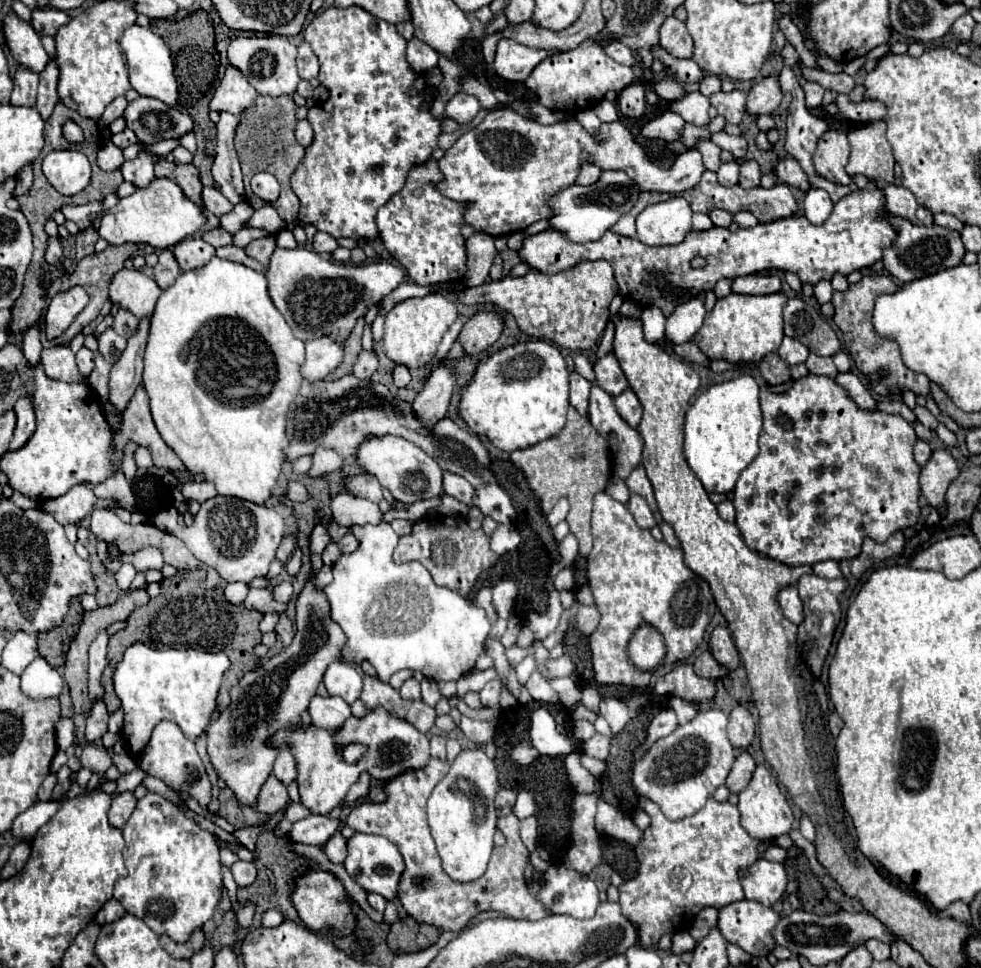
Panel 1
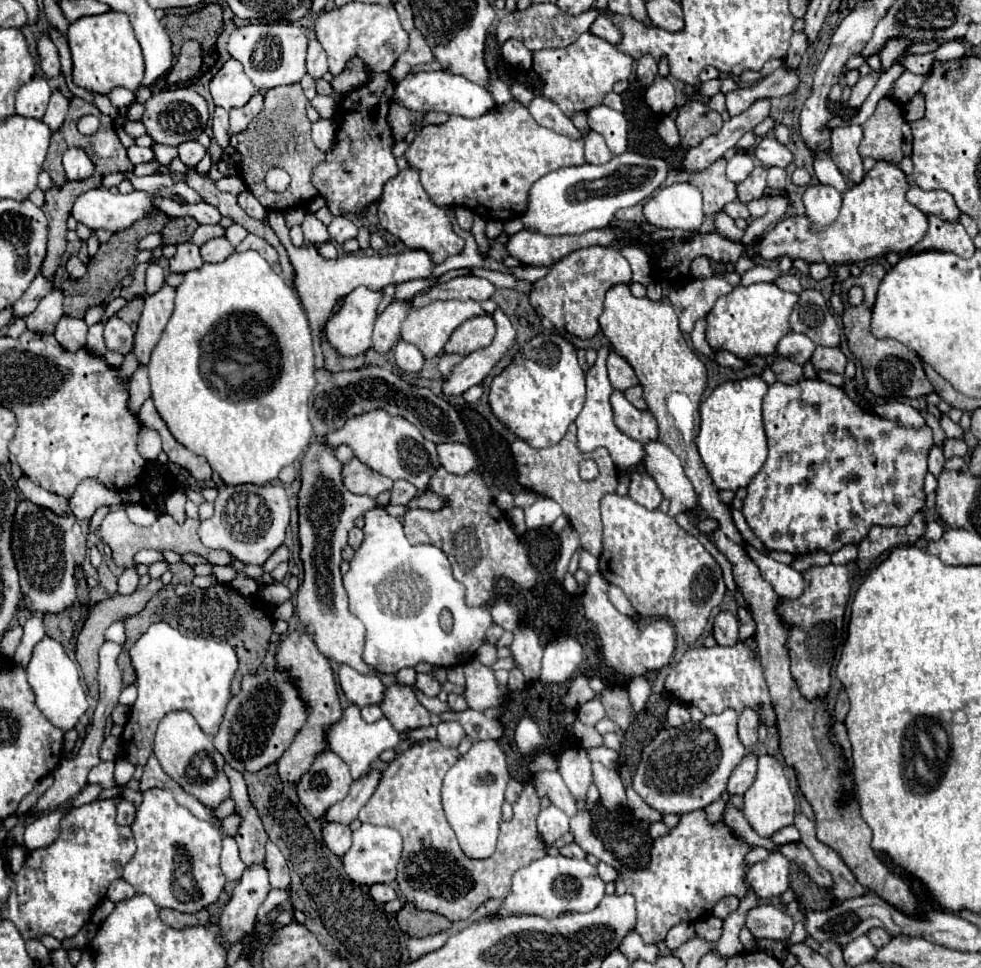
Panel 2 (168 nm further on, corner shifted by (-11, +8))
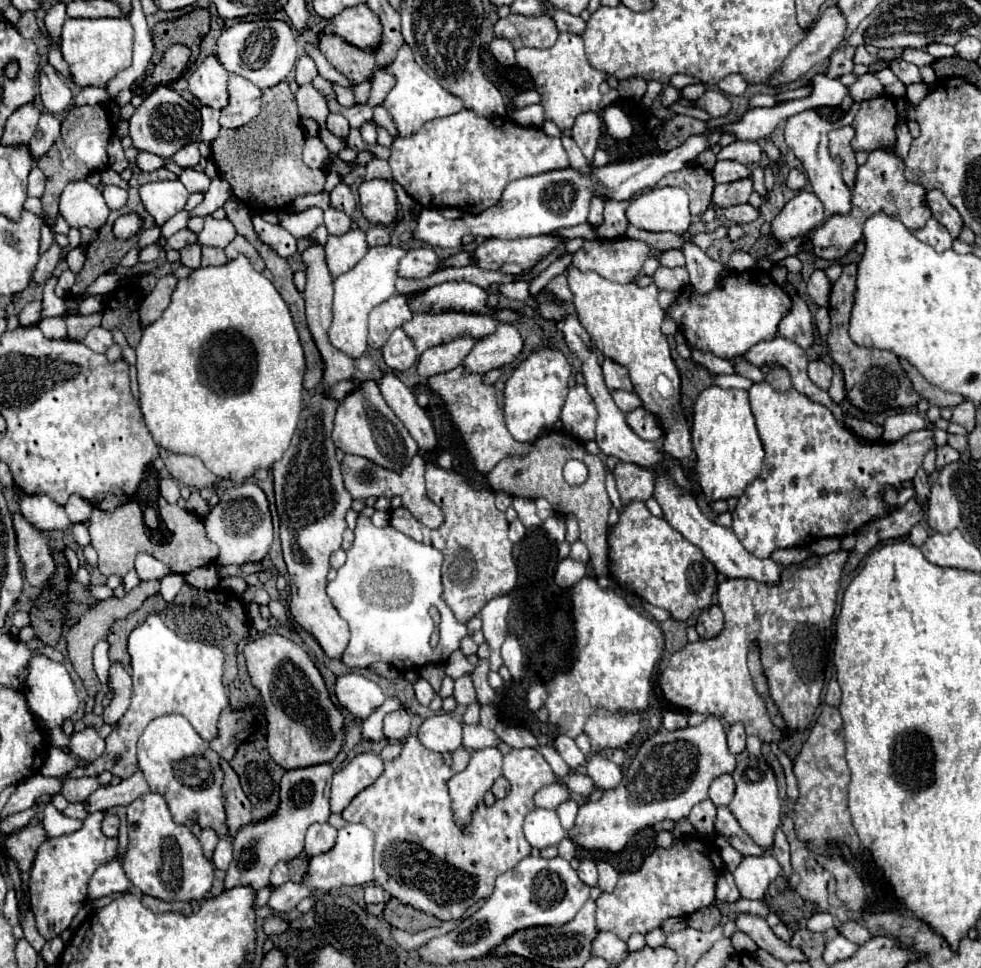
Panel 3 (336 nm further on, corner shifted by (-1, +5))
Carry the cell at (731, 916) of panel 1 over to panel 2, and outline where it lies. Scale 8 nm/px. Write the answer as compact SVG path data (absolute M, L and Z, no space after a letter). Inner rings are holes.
M761 905L749 911L747 929L753 933L755 939L785 941L793 931L793 919L773 905Z

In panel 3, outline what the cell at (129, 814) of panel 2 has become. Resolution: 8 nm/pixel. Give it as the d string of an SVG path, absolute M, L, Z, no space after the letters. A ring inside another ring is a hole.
M107 812L105 820L103 820L103 834L105 836L117 836L117 832L119 832L119 816Z

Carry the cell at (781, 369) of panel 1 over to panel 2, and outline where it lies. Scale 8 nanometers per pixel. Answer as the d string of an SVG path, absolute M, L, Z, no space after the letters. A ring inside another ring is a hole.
M775 357L771 369L775 371L777 381L787 383L787 385L795 385L799 379L803 379L803 367L785 357Z

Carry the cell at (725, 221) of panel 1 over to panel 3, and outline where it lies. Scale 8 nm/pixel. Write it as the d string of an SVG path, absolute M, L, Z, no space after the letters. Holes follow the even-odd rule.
M739 204L739 206L731 206L731 208L723 208L723 216L735 224L745 224L745 222L757 220L759 210L749 204Z

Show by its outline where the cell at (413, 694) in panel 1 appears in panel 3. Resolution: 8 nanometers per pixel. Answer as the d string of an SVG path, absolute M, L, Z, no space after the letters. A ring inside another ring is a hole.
M417 678L415 684L413 684L413 688L415 688L415 696L417 696L417 700L419 700L423 706L429 706L429 702L431 702L433 696L435 696L431 684L429 684L427 680L423 680L423 678Z

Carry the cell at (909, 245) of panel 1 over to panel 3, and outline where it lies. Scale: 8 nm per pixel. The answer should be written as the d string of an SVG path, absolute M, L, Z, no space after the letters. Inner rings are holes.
M929 218L921 230L915 230L915 238L933 246L935 252L945 252L953 246L953 238L945 226L941 226L935 218Z

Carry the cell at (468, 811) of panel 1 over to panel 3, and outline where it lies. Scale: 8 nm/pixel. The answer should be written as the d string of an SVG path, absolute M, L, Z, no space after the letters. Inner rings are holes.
M497 748L475 750L467 768L449 778L447 788L451 810L459 828L467 828L467 824L471 824L475 808L483 804L483 796L491 790L495 778L501 776L501 762L503 754Z

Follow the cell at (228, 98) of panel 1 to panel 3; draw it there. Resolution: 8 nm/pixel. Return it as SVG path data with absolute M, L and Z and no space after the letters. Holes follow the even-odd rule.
M207 56L205 62L191 74L189 90L203 106L221 110L229 104L227 70L215 56Z

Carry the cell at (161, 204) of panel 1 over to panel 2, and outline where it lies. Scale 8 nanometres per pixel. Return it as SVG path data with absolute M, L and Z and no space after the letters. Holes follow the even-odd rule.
M97 187L97 189L89 189L89 191L81 193L75 199L75 205L73 205L73 213L71 215L79 223L87 225L93 231L95 229L109 229L109 231L115 233L115 231L121 231L121 229L133 225L133 221L137 221L137 219L145 217L147 213L151 213L153 209L157 209L155 203L153 203L153 197L155 195L149 195L145 191L133 191L133 193L123 195L123 193L111 193L105 187Z

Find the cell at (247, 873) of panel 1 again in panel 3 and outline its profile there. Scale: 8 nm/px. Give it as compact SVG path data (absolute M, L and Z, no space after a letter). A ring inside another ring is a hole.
M221 760L221 768L225 772L223 802L227 812L227 836L235 838L243 826L251 824L251 802L243 794L235 770L225 760Z

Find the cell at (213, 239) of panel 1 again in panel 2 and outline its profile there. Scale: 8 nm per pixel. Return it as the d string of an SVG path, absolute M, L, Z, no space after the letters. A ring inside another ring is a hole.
M199 225L199 227L195 229L193 237L191 237L191 243L203 245L203 243L215 239L215 237L221 237L223 231L225 231L225 229L223 229L221 225Z

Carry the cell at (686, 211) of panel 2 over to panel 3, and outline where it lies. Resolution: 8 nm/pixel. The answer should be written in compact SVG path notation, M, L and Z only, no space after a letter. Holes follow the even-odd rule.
M653 188L633 198L627 208L629 224L649 232L685 234L691 224L689 196L683 188Z

